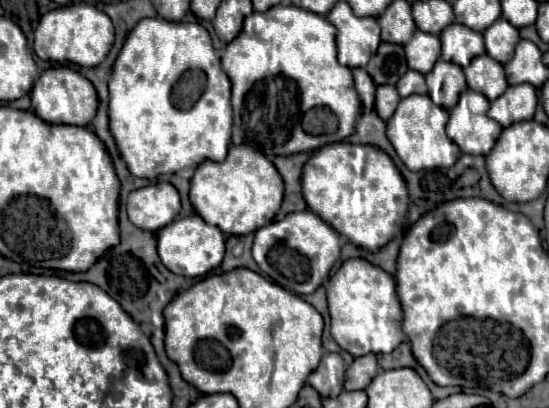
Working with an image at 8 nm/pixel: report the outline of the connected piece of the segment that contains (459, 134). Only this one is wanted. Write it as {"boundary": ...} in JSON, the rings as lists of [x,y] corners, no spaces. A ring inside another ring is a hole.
{"boundary":[[[465,90],[459,96],[445,128],[447,136],[461,148],[461,152],[487,156],[491,146],[495,146],[503,128],[487,116],[489,106],[490,101],[479,92]]]}

